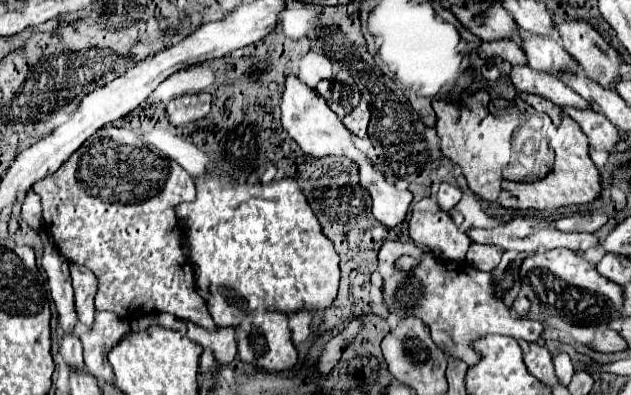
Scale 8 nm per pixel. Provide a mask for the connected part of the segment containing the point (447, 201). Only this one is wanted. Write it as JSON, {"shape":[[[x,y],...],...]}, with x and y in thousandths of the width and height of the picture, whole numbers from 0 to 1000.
{"shape":[[[702,461],[699,471],[696,471],[696,486],[693,486],[693,511],[696,511],[696,522],[699,522],[699,532],[705,532],[705,537],[712,537],[724,511],[731,506],[731,481],[724,476],[724,471],[718,471],[718,466],[708,466],[708,461]]]}

